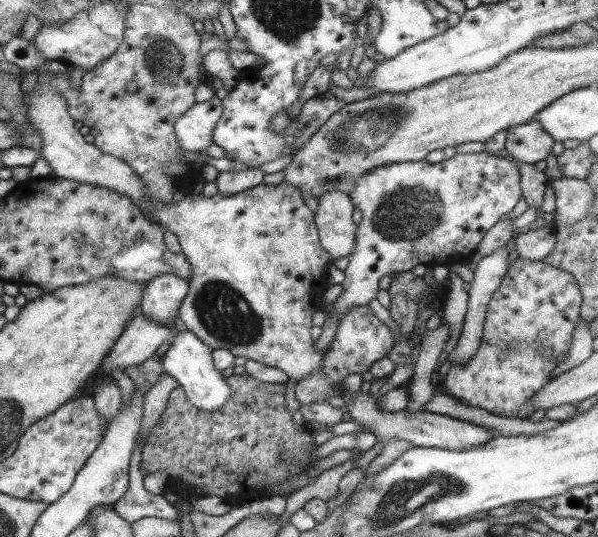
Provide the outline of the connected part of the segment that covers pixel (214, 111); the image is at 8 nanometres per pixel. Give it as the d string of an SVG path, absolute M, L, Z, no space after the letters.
M214 95L210 100L192 105L175 123L175 132L184 151L205 153L213 141L214 129L224 111L224 102Z

